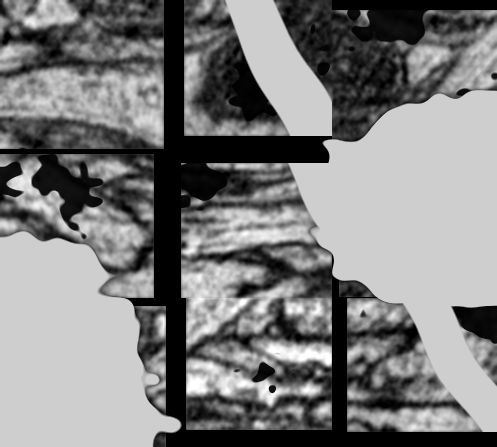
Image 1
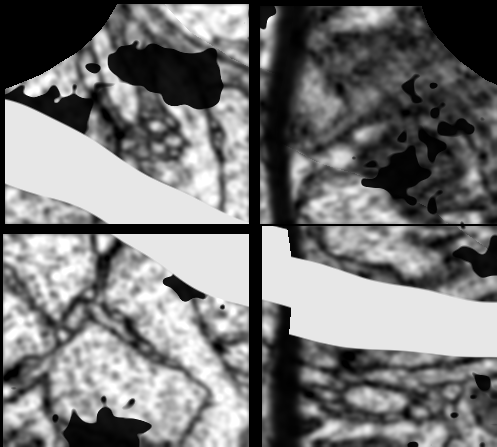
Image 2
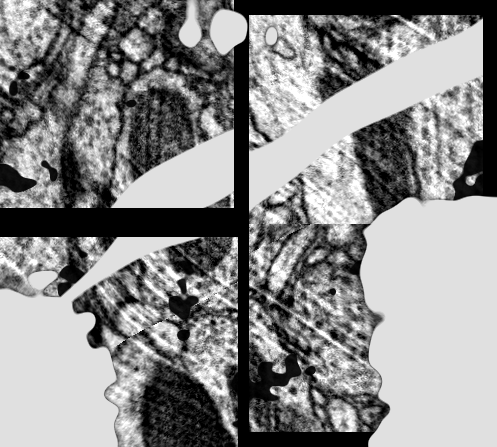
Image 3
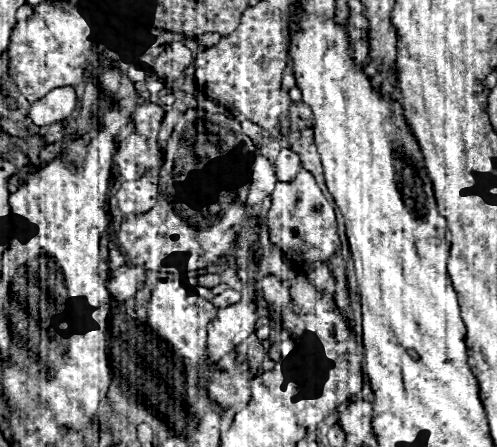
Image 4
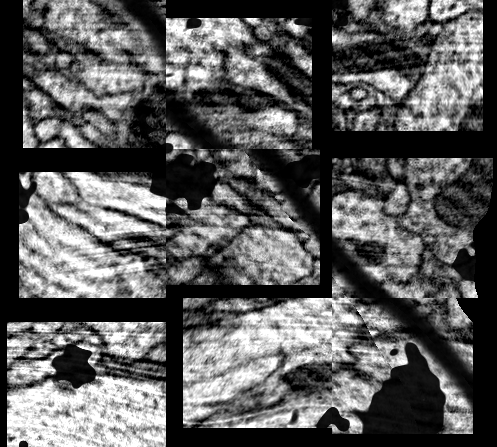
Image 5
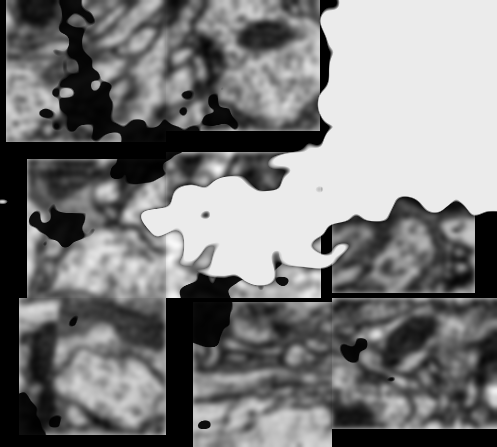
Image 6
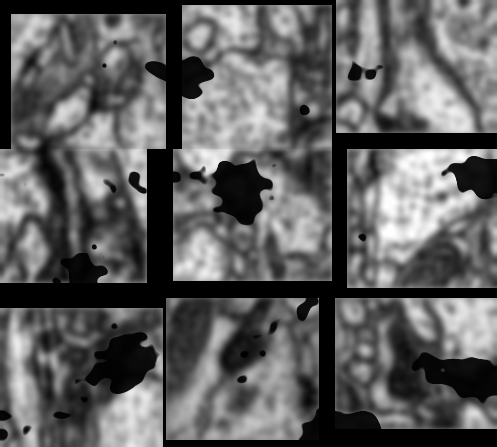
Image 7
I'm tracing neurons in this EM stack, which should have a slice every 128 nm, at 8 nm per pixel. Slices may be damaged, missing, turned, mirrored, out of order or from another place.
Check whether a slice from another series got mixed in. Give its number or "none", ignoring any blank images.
1

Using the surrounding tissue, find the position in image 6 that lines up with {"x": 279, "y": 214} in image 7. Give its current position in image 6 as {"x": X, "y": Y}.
{"x": 287, "y": 59}

